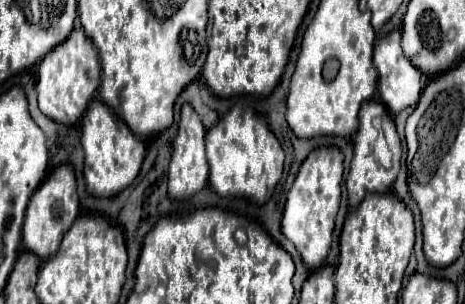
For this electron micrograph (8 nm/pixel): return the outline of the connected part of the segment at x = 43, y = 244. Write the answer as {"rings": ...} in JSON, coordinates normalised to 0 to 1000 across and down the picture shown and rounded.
{"rings":[[[123,549],[97,589],[97,602],[71,635],[62,661],[62,694],[54,694],[49,734],[49,819],[75,832],[88,852],[105,852],[127,826],[127,799],[157,740],[170,707],[170,648],[166,648],[166,602],[161,569],[153,549]]]}

